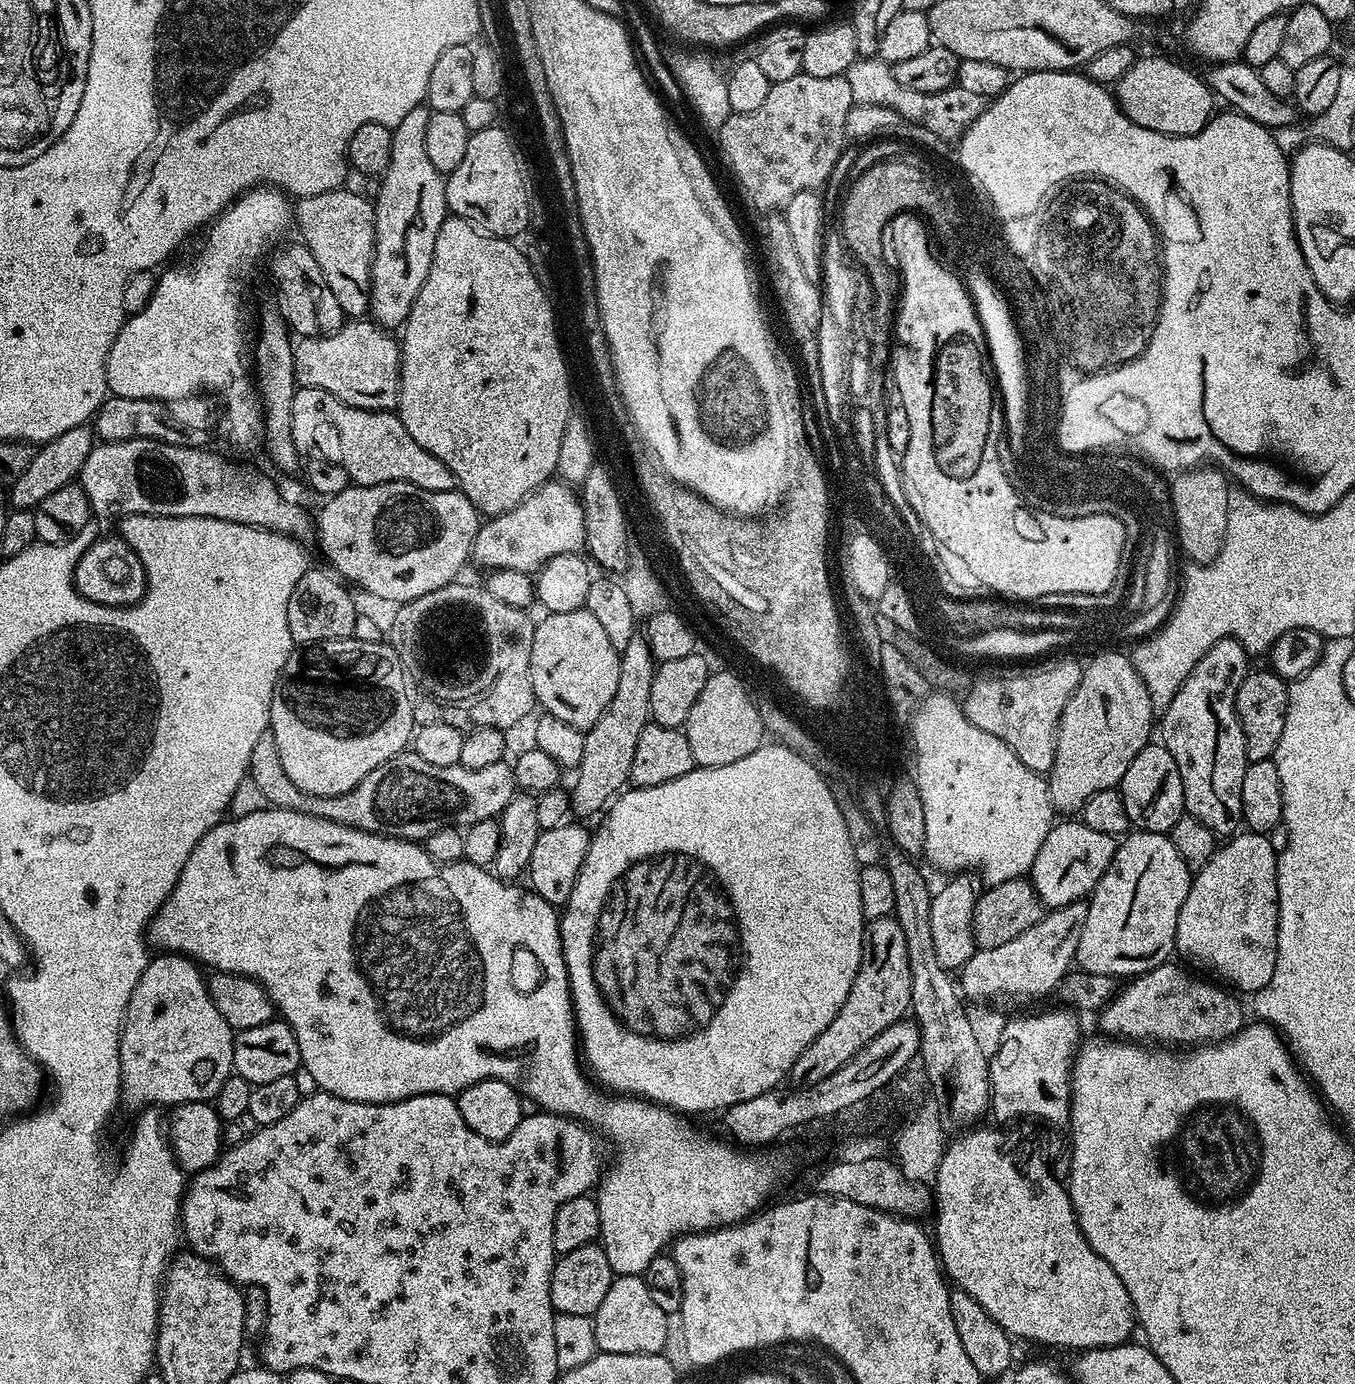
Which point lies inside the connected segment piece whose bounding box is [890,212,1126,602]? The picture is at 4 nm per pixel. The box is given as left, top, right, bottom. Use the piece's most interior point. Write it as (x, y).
(954, 480)

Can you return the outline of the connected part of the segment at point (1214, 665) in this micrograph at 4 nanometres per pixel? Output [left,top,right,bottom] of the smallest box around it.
[1158,638,1250,838]

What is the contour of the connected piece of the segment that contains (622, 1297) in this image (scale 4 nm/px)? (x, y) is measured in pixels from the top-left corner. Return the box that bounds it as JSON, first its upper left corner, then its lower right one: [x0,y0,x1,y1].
[592,1275,670,1354]

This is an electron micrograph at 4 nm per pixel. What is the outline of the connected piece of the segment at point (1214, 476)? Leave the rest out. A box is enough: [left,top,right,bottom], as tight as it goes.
[1170,466,1230,566]

